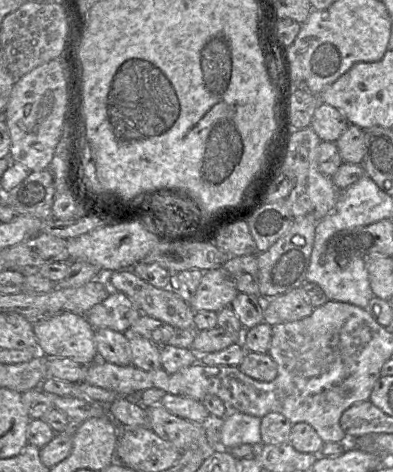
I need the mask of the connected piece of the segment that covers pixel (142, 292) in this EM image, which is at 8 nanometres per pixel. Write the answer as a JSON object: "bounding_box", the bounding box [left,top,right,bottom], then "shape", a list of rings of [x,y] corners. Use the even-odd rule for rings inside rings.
{"bounding_box":[107,269,195,329],"shape":[[[121,269],[107,275],[112,291],[127,295],[139,308],[176,329],[194,328],[195,311],[189,303],[170,289],[157,288],[139,278],[131,269]]]}

